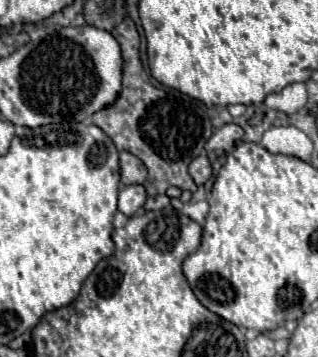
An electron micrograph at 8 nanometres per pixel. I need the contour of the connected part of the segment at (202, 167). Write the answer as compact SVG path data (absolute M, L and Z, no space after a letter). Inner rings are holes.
M199 155L195 157L191 163L189 163L189 175L193 177L193 181L197 185L203 185L209 177L211 177L211 163L205 155Z

